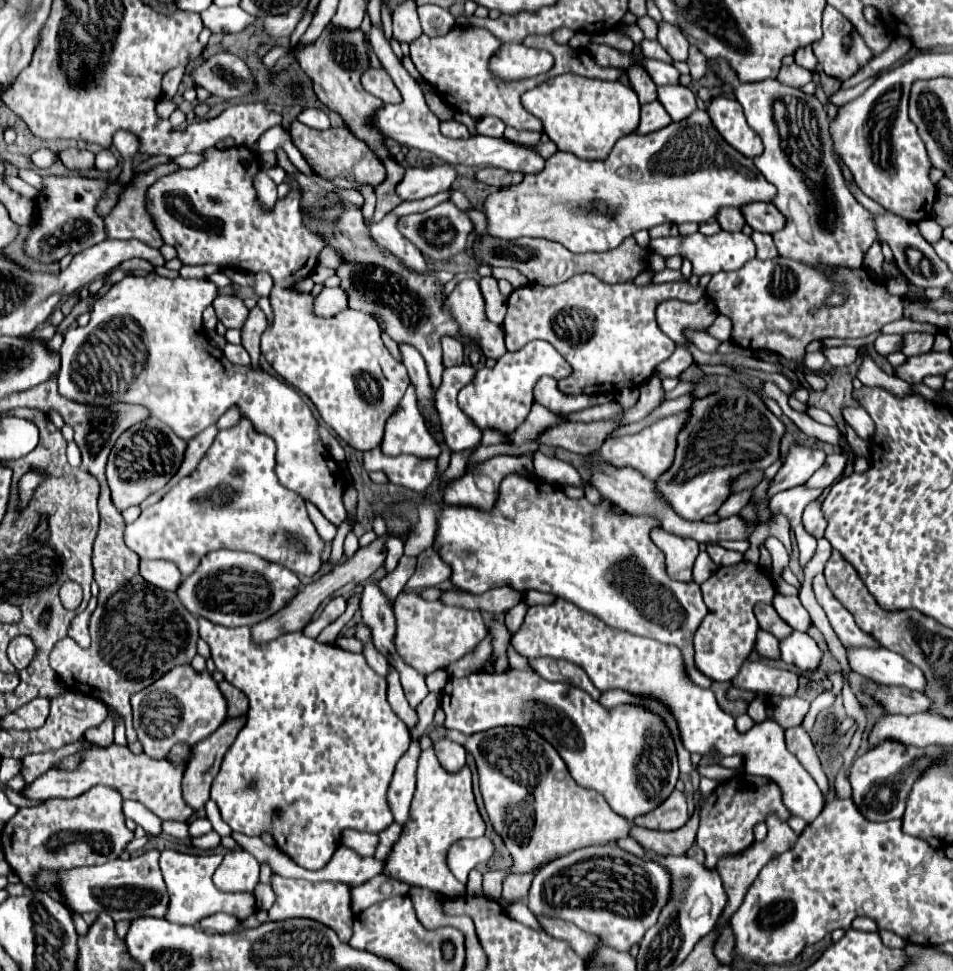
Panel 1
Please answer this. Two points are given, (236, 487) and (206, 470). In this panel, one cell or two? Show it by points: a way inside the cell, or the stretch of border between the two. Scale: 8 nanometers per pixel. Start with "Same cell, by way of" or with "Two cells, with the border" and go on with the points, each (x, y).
Same cell, by way of (222, 475)

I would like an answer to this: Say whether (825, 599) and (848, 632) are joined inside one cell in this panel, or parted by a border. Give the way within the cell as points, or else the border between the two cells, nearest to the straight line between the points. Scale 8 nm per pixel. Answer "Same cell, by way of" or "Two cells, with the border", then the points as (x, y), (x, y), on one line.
Same cell, by way of (846, 633)

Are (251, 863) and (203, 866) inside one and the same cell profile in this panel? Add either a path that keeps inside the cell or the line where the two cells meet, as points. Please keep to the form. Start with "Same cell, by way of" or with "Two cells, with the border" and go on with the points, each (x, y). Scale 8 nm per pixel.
Two cells, with the border (224, 856), (223, 861), (214, 871), (212, 877), (217, 888), (223, 892), (230, 893), (254, 893)

